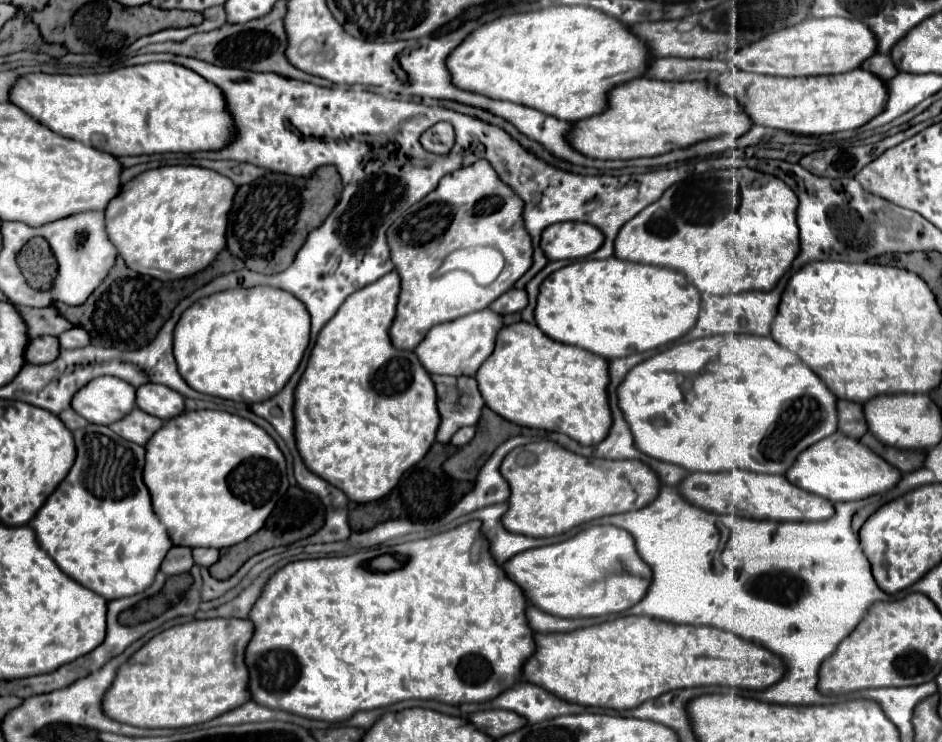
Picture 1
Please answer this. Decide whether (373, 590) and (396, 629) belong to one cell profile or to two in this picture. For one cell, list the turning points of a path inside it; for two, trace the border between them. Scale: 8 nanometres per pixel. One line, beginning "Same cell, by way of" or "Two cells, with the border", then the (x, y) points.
Same cell, by way of (390, 620), (390, 630)

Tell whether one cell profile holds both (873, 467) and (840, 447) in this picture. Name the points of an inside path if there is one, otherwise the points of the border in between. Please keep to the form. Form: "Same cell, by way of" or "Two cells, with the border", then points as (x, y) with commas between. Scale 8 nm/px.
Same cell, by way of (857, 460)

